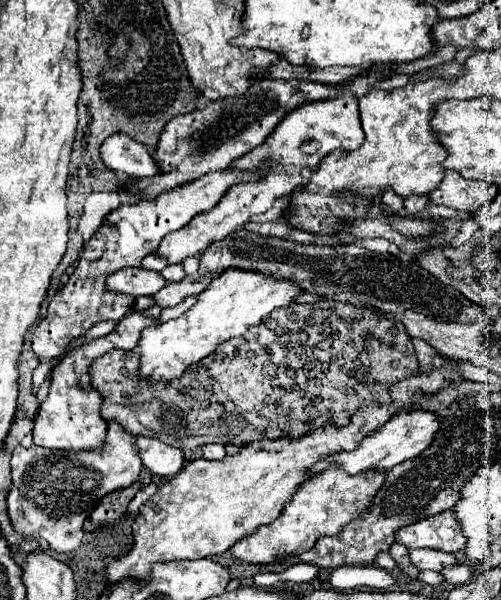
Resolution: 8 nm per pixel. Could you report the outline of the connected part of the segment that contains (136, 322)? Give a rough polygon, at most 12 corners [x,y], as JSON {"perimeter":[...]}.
{"perimeter":[[138,312],[52,370],[32,430],[44,448],[102,450],[102,396],[88,364],[132,350],[154,320]]}

